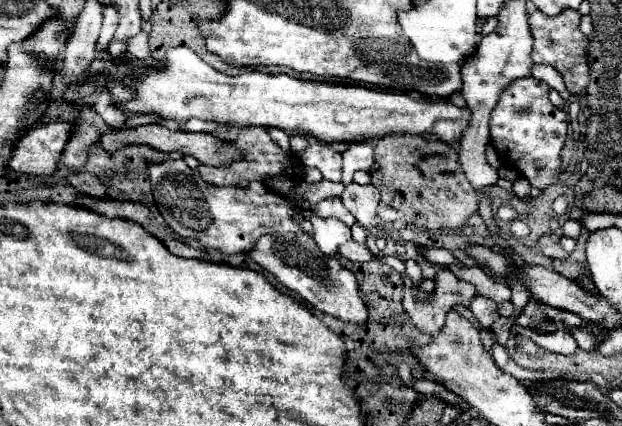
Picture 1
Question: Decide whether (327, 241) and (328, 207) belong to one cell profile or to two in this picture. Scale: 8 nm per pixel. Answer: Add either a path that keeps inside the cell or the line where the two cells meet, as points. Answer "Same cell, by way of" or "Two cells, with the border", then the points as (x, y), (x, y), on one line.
Two cells, with the border (313, 210), (313, 212), (316, 215), (319, 215), (320, 217), (335, 217), (341, 219), (350, 228)

